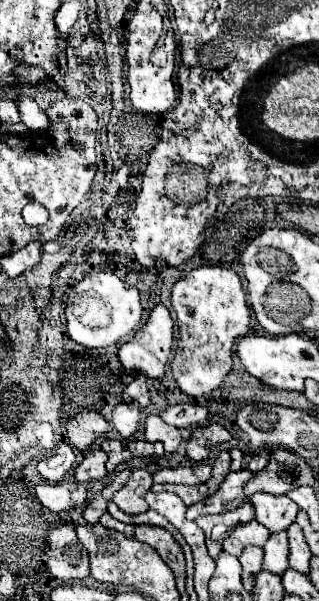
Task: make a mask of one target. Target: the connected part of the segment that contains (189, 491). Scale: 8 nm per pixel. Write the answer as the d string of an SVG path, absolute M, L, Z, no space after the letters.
M168 483L168 485L152 485L150 491L154 493L160 493L160 491L172 491L176 493L186 505L194 505L196 501L202 499L202 493L198 489L198 485L174 485L174 483Z

